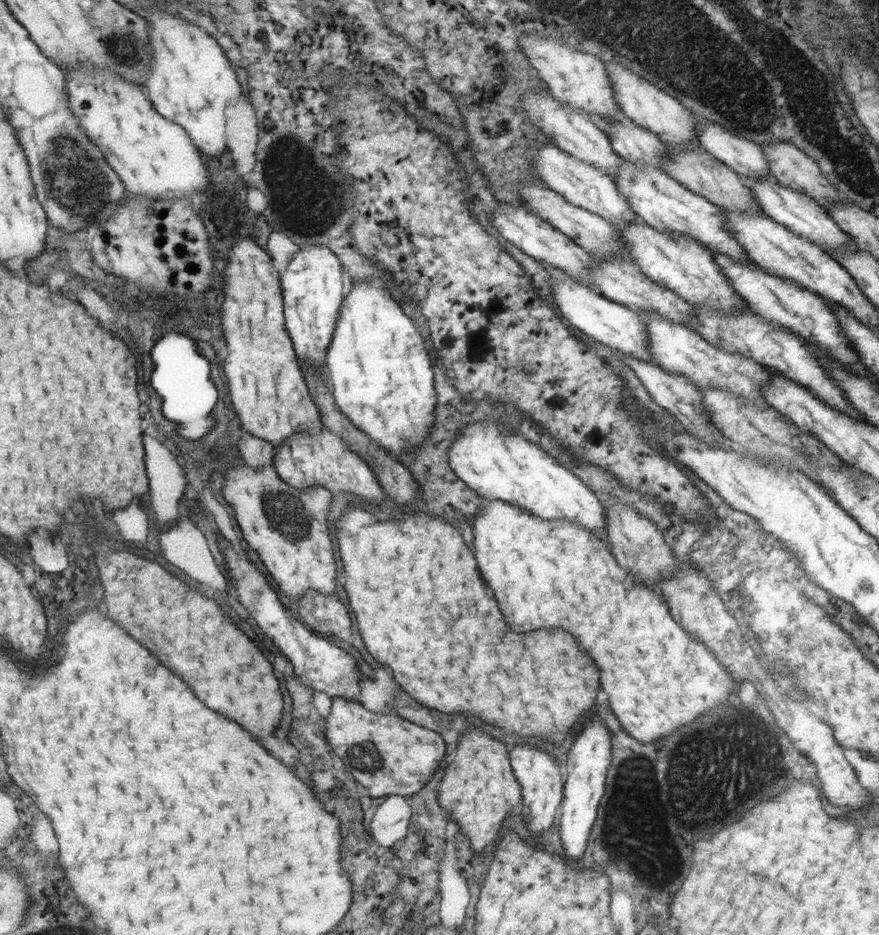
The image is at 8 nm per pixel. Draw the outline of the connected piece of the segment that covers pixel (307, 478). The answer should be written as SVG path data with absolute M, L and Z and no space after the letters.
M324 425L322 433L318 435L294 433L292 437L286 439L278 446L275 465L282 478L298 488L324 485L333 492L333 495L350 492L357 500L362 502L366 500L367 504L375 508L382 504L380 500L384 496L374 470L370 469L370 465L356 451L350 449L350 445L344 441L344 435L336 433L328 425Z

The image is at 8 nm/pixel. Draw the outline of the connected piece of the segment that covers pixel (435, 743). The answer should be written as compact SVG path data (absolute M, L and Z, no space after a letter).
M342 696L334 698L328 720L327 747L334 749L340 760L346 760L344 764L348 764L351 778L364 786L372 798L388 795L407 797L418 793L432 778L438 762L445 758L447 744L438 732L426 730L400 716L370 711L357 700Z

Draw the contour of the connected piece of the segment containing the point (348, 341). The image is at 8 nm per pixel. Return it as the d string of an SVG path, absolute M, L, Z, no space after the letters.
M360 279L346 298L342 316L338 319L338 330L334 333L334 341L328 351L327 367L337 401L344 413L356 427L360 427L380 447L384 447L388 455L404 463L402 455L420 447L430 433L438 400L430 355L426 351L422 333L416 334L412 318L402 312L390 290L374 286L372 280Z

